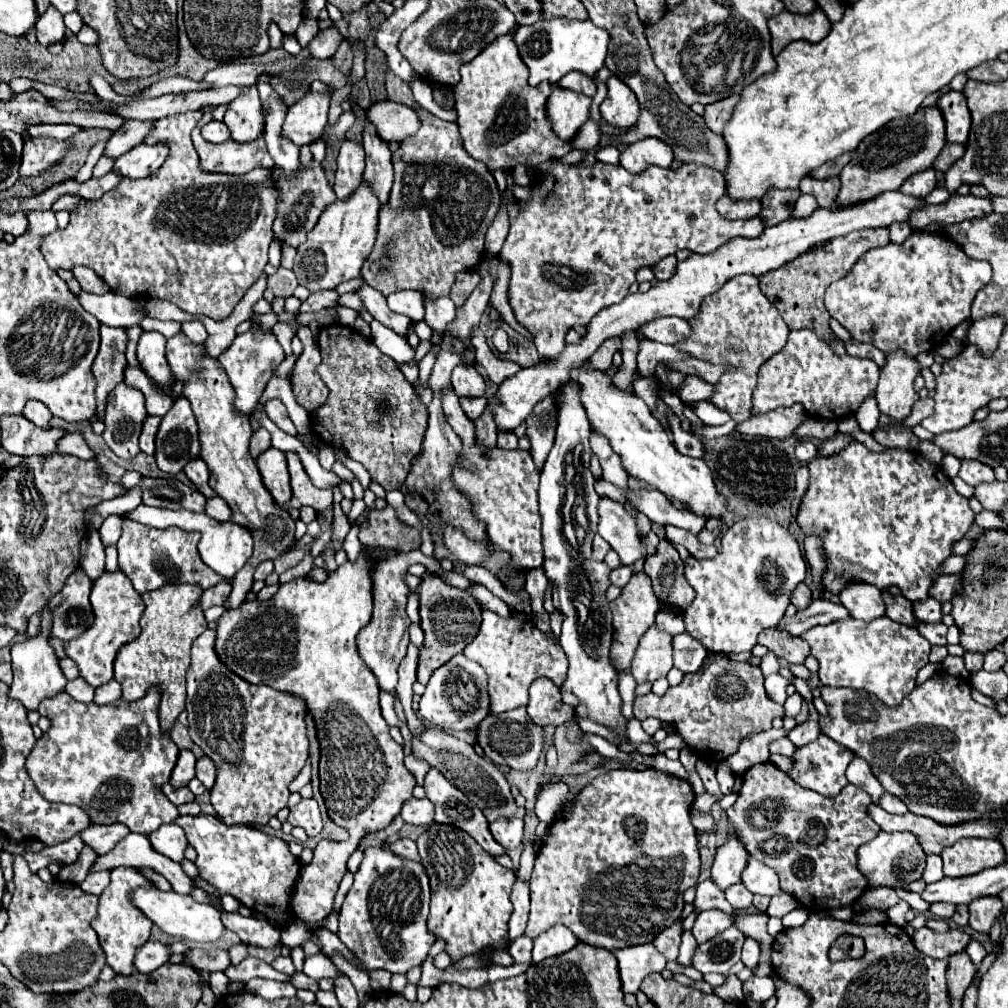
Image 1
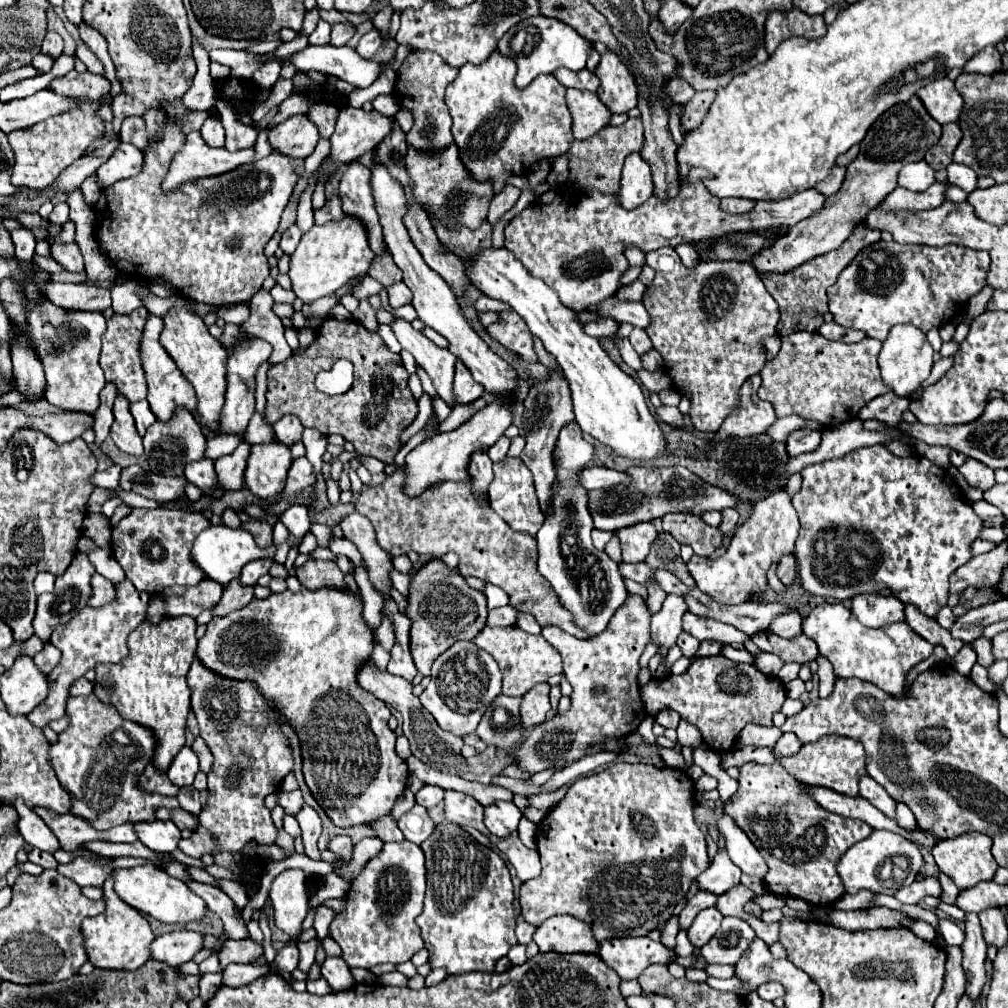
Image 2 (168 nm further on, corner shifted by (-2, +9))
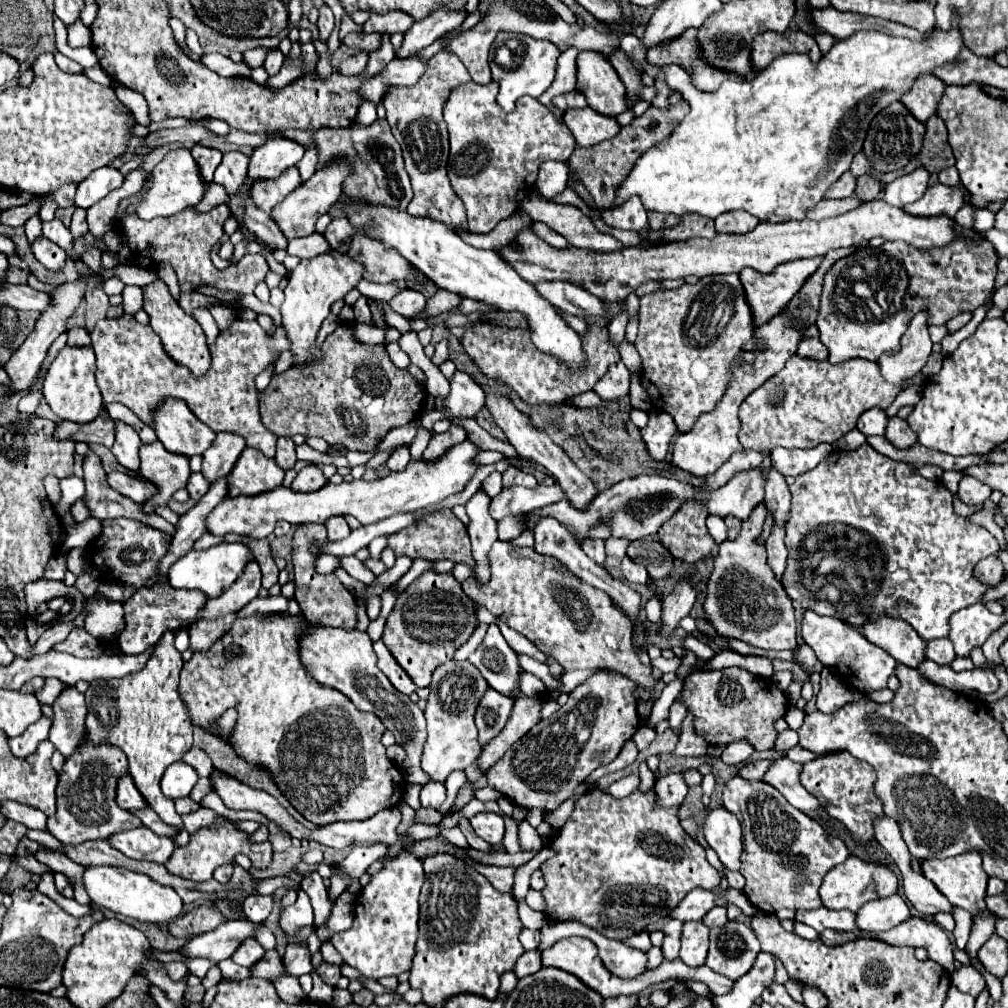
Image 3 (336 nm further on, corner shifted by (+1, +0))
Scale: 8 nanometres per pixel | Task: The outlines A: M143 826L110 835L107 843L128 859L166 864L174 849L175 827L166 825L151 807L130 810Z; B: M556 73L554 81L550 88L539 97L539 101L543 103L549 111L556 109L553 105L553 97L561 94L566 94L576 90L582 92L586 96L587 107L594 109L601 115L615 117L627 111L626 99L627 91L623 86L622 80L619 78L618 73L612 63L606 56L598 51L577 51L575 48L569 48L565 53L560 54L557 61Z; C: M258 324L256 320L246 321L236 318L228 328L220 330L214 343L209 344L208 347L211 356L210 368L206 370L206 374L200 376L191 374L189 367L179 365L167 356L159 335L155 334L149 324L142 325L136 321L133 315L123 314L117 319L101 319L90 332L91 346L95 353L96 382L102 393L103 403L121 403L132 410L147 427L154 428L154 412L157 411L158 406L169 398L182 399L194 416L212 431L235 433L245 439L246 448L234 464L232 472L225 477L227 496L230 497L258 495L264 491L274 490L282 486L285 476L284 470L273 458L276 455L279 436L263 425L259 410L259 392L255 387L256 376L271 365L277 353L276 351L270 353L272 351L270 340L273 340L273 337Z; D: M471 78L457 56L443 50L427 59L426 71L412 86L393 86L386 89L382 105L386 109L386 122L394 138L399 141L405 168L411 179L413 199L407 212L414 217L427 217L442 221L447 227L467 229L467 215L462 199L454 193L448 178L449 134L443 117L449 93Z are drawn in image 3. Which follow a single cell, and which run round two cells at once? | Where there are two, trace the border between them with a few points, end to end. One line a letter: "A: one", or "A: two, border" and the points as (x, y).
A: two, border (143, 826), (145, 825), (158, 834), (172, 838)
B: two, border (579, 52), (575, 57), (574, 65), (575, 89)
C: two, border (246, 446), (258, 448), (272, 458)
D: one

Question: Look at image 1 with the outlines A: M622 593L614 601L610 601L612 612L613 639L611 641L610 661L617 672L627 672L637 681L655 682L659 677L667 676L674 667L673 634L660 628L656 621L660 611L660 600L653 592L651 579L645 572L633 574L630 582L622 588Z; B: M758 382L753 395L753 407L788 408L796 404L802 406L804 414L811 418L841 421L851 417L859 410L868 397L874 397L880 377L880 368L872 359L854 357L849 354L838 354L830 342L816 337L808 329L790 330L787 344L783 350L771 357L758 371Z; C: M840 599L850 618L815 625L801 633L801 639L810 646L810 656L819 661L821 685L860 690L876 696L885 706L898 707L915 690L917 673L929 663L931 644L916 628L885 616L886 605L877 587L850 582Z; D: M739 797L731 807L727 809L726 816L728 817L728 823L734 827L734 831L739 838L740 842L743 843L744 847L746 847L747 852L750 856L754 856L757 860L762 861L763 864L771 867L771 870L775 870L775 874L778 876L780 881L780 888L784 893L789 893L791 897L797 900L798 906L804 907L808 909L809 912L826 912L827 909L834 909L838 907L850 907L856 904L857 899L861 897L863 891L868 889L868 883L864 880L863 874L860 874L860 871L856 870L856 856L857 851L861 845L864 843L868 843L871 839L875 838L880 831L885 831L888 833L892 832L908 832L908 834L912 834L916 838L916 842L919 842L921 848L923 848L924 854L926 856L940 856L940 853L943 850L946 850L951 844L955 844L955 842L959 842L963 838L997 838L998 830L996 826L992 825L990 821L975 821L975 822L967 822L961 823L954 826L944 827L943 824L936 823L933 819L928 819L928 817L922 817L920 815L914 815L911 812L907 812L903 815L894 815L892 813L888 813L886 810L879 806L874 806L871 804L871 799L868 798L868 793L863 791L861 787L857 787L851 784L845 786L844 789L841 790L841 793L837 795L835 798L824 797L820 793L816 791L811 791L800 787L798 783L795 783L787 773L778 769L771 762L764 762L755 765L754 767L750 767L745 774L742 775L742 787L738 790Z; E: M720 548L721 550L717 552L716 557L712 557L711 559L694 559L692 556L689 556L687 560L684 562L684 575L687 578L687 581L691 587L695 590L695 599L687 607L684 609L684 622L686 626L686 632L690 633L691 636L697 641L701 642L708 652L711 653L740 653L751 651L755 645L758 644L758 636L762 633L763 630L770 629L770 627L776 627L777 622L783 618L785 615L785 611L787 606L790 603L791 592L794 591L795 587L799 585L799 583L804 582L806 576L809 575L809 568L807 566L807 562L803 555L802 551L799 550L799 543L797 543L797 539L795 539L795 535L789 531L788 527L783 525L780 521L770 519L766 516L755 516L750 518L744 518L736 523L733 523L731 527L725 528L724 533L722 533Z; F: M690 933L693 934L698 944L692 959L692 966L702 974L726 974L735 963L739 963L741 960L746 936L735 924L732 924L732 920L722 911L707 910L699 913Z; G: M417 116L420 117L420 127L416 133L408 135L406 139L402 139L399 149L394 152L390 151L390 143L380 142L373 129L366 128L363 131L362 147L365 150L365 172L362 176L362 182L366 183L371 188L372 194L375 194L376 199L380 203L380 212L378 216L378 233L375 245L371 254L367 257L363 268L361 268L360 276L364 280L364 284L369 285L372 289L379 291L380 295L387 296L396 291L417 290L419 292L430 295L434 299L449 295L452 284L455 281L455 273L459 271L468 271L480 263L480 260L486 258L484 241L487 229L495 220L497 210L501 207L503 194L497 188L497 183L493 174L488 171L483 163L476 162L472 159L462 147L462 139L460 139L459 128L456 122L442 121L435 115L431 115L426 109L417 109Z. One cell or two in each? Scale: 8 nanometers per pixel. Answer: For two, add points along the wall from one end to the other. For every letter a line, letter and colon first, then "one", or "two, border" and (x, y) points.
A: two, border (653, 624), (640, 637), (631, 659), (630, 669)
B: one
C: two, border (884, 616), (877, 617), (868, 622), (850, 618)
D: two, border (870, 803), (866, 807), (866, 812), (880, 830)
E: one
F: two, border (731, 925), (727, 926), (713, 938), (698, 945)
G: two, border (392, 152), (393, 181), (388, 201), (380, 208)

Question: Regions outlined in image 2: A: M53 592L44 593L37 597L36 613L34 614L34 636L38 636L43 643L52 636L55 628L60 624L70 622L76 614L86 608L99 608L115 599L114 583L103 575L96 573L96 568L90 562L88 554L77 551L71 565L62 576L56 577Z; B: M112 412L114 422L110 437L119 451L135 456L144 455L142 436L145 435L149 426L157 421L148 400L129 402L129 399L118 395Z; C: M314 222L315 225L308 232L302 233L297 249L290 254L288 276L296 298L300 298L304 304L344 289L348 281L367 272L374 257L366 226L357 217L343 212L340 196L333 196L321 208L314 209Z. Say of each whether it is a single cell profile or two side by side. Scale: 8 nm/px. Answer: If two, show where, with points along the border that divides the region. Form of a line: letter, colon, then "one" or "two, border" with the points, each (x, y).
A: two, border (95, 572), (92, 577), (91, 596), (87, 603), (88, 607)
B: two, border (132, 402), (129, 405), (129, 413), (134, 421), (136, 431), (141, 436)
C: two, border (344, 213), (337, 220), (315, 224)

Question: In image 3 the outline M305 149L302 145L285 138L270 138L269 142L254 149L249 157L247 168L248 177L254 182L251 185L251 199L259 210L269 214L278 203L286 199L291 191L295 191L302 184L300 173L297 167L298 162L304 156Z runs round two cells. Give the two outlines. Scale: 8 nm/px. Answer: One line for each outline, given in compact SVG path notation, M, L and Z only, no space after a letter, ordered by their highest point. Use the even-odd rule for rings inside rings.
M270 138L269 142L254 149L249 157L248 177L253 182L274 179L288 167L297 166L304 156L302 145L285 138Z
M297 166L288 167L274 179L259 180L251 185L251 199L259 210L269 214L291 191L302 184Z

